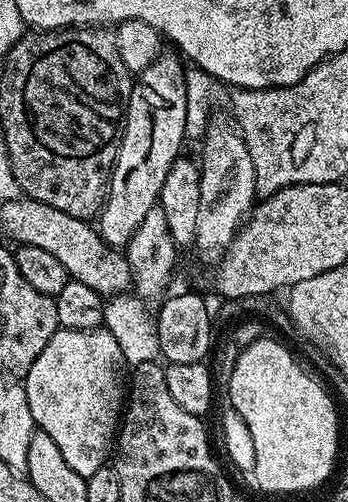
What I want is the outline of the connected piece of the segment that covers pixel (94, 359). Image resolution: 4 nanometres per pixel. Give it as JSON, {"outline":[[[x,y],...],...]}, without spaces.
{"outline":[[[104,329],[57,330],[50,344],[42,348],[42,352],[22,378],[26,400],[38,429],[46,432],[46,436],[50,436],[54,444],[58,444],[66,464],[70,464],[70,468],[74,468],[78,476],[86,479],[94,476],[94,472],[98,472],[98,468],[109,461],[108,453],[111,450],[113,453],[114,439],[122,422],[122,407],[126,402],[126,361],[119,347],[121,339]]]}

